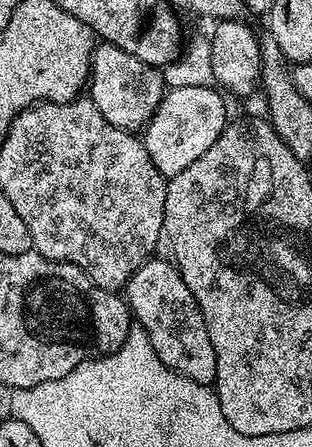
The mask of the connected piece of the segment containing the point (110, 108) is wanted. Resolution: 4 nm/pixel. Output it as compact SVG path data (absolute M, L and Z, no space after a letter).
M107 42L97 43L92 53L90 92L91 88L91 102L98 106L106 122L130 133L143 129L152 120L166 91L161 69L154 68L134 58L134 54L126 54L126 50Z

